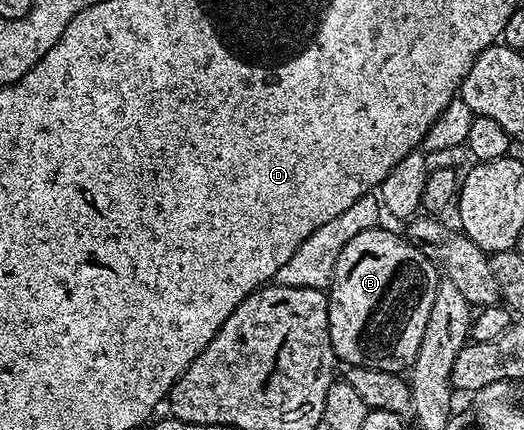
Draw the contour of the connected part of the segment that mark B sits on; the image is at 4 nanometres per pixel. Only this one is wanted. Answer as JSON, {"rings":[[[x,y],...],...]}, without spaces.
{"rings":[[[380,230],[358,233],[358,237],[354,237],[338,257],[332,285],[326,291],[329,335],[333,351],[341,364],[400,373],[411,368],[418,357],[418,345],[422,345],[422,333],[426,333],[426,320],[434,306],[434,293],[438,289],[441,276],[436,264],[409,243],[403,234],[395,235],[392,231]]]}

